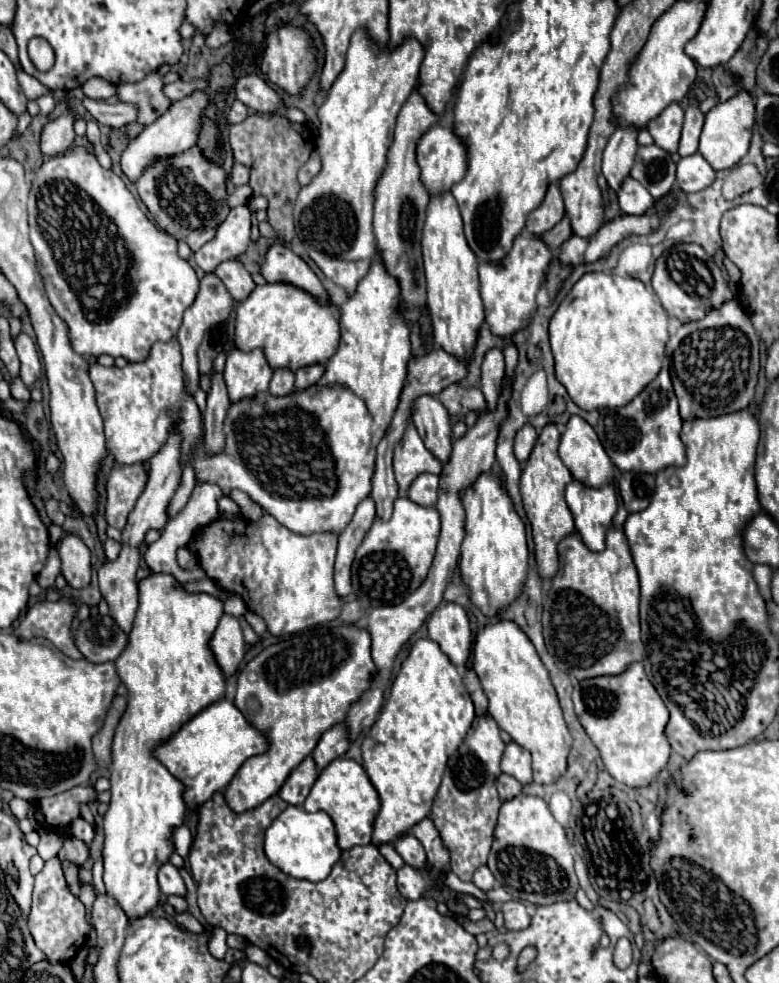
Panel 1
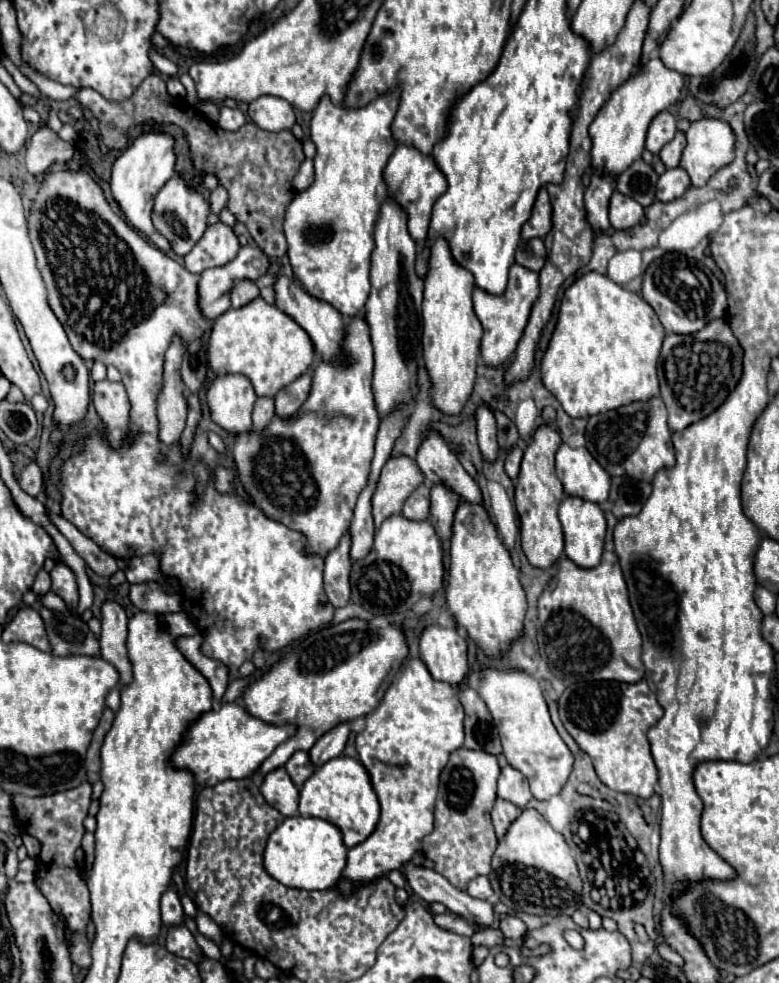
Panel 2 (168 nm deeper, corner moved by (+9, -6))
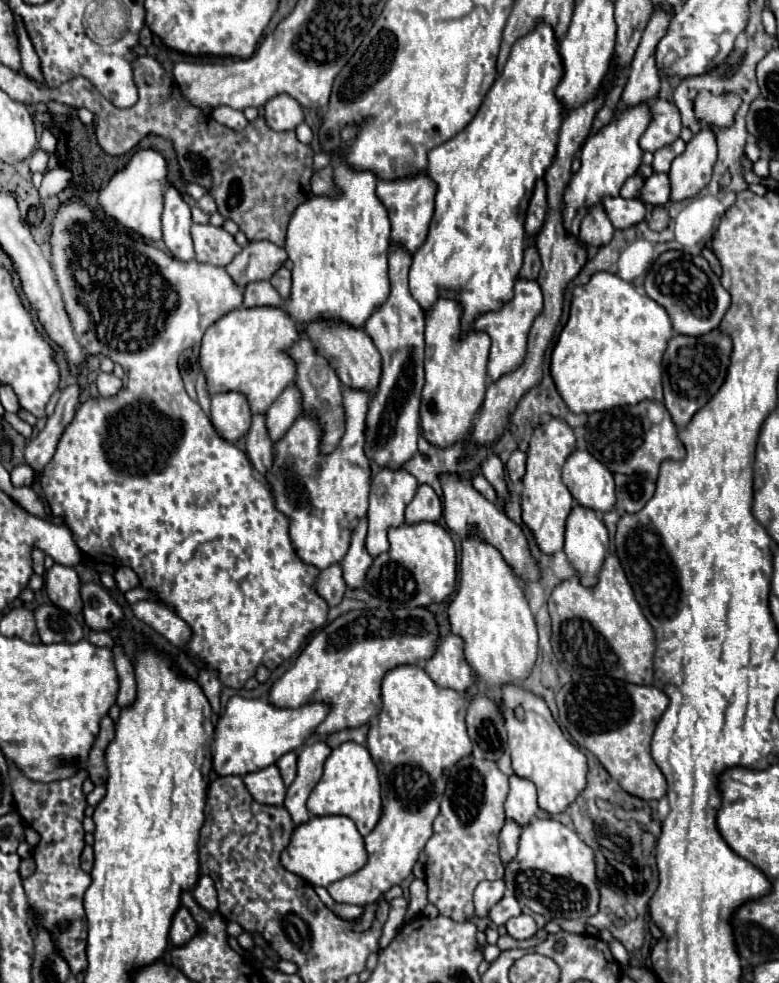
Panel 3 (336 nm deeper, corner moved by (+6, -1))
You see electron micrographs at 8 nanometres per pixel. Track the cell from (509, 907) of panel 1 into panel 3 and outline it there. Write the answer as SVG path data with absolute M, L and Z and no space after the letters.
M521 914L521 916L511 918L505 926L507 926L507 934L513 936L513 938L517 938L517 940L531 938L531 936L535 936L535 932L537 932L535 920L533 920L531 916L527 916L527 914Z

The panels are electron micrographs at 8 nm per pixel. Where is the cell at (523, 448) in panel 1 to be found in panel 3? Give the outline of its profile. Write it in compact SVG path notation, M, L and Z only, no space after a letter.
M515 450L515 452L509 456L509 460L507 460L507 464L505 464L505 470L507 470L511 482L523 480L523 476L525 476L525 460L527 460L527 456L525 456L525 452L521 452L521 450Z

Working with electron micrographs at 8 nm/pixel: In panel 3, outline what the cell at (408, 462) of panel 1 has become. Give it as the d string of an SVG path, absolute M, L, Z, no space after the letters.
M381 470L373 480L371 480L371 492L369 492L369 530L367 530L367 540L365 548L371 554L371 558L377 558L379 554L389 550L389 540L387 540L387 530L393 526L403 524L403 512L405 506L413 500L415 490L417 490L417 480L411 476L407 470Z

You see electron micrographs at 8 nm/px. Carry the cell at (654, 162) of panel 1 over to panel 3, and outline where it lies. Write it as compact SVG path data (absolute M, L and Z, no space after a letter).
M631 176L631 178L627 178L627 182L623 184L623 188L621 188L621 198L637 198L639 196L639 192L641 192L641 186L643 186L643 178L641 176Z

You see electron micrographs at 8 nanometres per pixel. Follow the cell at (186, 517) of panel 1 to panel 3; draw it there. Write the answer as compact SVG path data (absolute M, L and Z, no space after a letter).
M119 568L119 570L115 572L115 582L117 582L117 588L119 588L121 592L127 592L127 590L139 586L137 574L133 574L133 570L129 570L129 568Z

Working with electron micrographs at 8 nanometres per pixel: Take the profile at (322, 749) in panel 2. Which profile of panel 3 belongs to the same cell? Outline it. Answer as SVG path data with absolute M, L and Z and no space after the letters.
M323 740L309 742L297 754L297 776L295 776L293 784L287 788L287 796L283 802L283 806L291 814L291 820L295 826L305 824L311 818L309 810L305 808L305 802L307 802L309 792L319 782L319 778L323 774L323 764L329 754L331 754L331 748Z

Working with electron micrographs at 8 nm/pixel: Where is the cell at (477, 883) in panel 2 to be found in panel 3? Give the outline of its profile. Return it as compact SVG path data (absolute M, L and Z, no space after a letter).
M483 880L475 890L475 914L479 918L487 918L489 910L503 898L505 882L503 880Z

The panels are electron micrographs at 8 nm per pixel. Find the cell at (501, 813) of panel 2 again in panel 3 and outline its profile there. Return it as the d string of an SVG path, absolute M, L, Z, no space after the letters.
M507 820L499 834L499 856L501 856L503 866L507 866L517 856L519 836L521 836L521 828L515 822Z

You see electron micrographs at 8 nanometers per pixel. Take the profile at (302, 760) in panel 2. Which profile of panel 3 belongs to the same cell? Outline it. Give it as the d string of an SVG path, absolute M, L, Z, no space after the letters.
M289 752L289 754L281 756L281 758L275 762L275 766L277 766L279 772L281 772L283 784L289 786L289 784L293 782L295 774L297 774L297 754L295 754L295 752Z

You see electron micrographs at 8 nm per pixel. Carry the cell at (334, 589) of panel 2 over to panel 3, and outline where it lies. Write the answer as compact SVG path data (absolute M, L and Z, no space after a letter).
M333 564L325 570L319 572L317 582L315 582L315 592L329 604L329 606L337 606L343 600L347 586L345 580L341 578L341 566Z

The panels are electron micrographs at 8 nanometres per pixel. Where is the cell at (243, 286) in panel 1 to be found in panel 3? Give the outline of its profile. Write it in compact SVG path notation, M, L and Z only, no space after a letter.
M251 282L245 286L245 302L243 302L245 308L255 308L255 306L279 308L281 304L283 298L269 282Z

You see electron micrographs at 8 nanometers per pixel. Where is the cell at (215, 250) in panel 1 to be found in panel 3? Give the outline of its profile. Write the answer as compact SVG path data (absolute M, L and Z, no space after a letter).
M193 224L191 238L195 244L197 262L227 266L241 252L241 246L233 240L229 232L211 224Z

